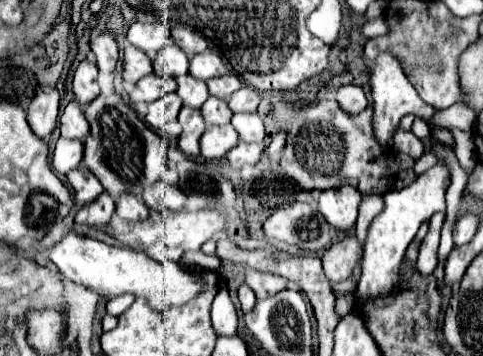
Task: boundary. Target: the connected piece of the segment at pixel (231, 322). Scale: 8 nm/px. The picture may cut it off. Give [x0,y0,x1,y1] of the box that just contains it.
[211,289,237,337]

